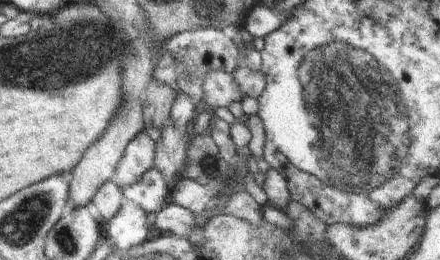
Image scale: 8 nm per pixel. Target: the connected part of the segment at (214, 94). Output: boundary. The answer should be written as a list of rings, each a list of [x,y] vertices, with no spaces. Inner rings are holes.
[[[216,69],[208,74],[204,81],[203,91],[205,101],[214,109],[228,107],[230,103],[242,101],[244,97],[244,93],[240,91],[233,75],[222,71],[222,69]]]

